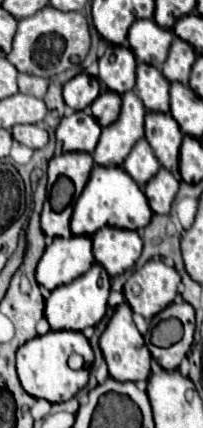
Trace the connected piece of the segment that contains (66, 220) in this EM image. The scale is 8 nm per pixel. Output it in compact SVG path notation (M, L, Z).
M68 206L66 210L62 210L60 214L42 214L40 216L40 226L42 226L42 232L48 236L48 238L70 238L72 232L70 232L70 216L72 216L72 208Z

